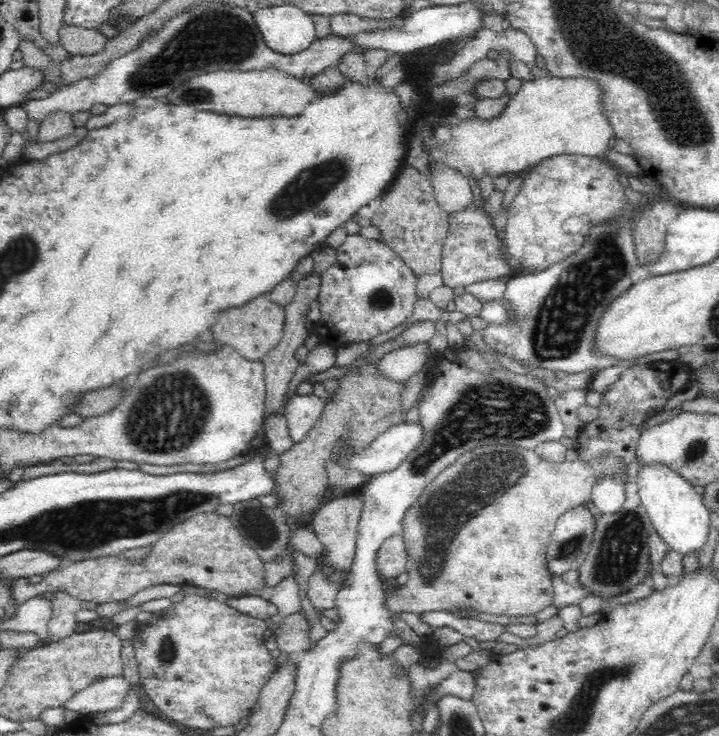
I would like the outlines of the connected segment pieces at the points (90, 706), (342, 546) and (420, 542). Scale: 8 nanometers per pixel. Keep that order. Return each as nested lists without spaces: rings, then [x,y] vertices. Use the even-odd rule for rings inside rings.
[[[123,676],[110,678],[110,680],[88,686],[86,690],[78,692],[60,706],[64,710],[79,712],[83,715],[106,712],[116,709],[129,690],[131,690],[131,686]]]
[[[348,489],[331,500],[322,500],[318,508],[314,508],[314,512],[307,519],[306,526],[311,528],[312,532],[316,533],[316,536],[327,546],[327,553],[320,559],[323,564],[350,570],[357,553],[357,532],[363,506],[362,489]]]
[[[484,444],[472,448],[468,452],[459,456],[448,468],[434,476],[424,488],[422,494],[414,500],[414,504],[410,504],[410,508],[406,508],[404,516],[400,522],[400,534],[406,551],[406,568],[408,572],[407,583],[391,594],[384,594],[383,610],[391,616],[407,613],[416,613],[424,615],[435,610],[449,610],[451,607],[459,605],[468,605],[472,609],[482,610],[482,613],[494,615],[505,615],[506,617],[521,617],[527,615],[536,615],[542,609],[547,608],[553,603],[553,588],[550,569],[547,567],[547,544],[550,542],[552,533],[554,532],[557,520],[563,512],[570,510],[572,506],[578,504],[589,503],[591,498],[591,488],[600,477],[612,477],[619,480],[624,486],[631,477],[628,472],[629,464],[623,456],[615,448],[604,448],[600,452],[594,452],[590,460],[580,460],[580,458],[572,459],[565,457],[564,460],[548,460],[540,456],[534,449],[525,446],[514,446],[510,444]]]

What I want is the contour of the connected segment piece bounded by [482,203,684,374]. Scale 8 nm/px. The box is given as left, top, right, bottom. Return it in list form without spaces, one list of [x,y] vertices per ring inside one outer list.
[[[624,204],[620,209],[602,218],[589,230],[590,238],[586,237],[583,251],[568,254],[563,260],[553,263],[539,272],[522,272],[507,277],[505,295],[509,296],[519,306],[519,322],[515,327],[500,327],[489,324],[482,331],[485,340],[499,352],[521,362],[527,369],[533,368],[553,369],[557,373],[576,373],[578,371],[600,370],[614,365],[633,367],[640,363],[644,366],[652,362],[680,361],[682,357],[676,348],[622,359],[613,354],[606,353],[597,345],[597,332],[604,311],[632,284],[632,272],[640,266],[636,254],[635,238],[633,235],[635,225],[635,212],[637,208],[632,204]]]

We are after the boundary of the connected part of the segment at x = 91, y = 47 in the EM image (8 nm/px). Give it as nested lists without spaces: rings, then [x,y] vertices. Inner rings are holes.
[[[63,21],[58,32],[62,37],[62,46],[76,56],[94,54],[106,42],[106,36],[98,27],[90,28]]]

